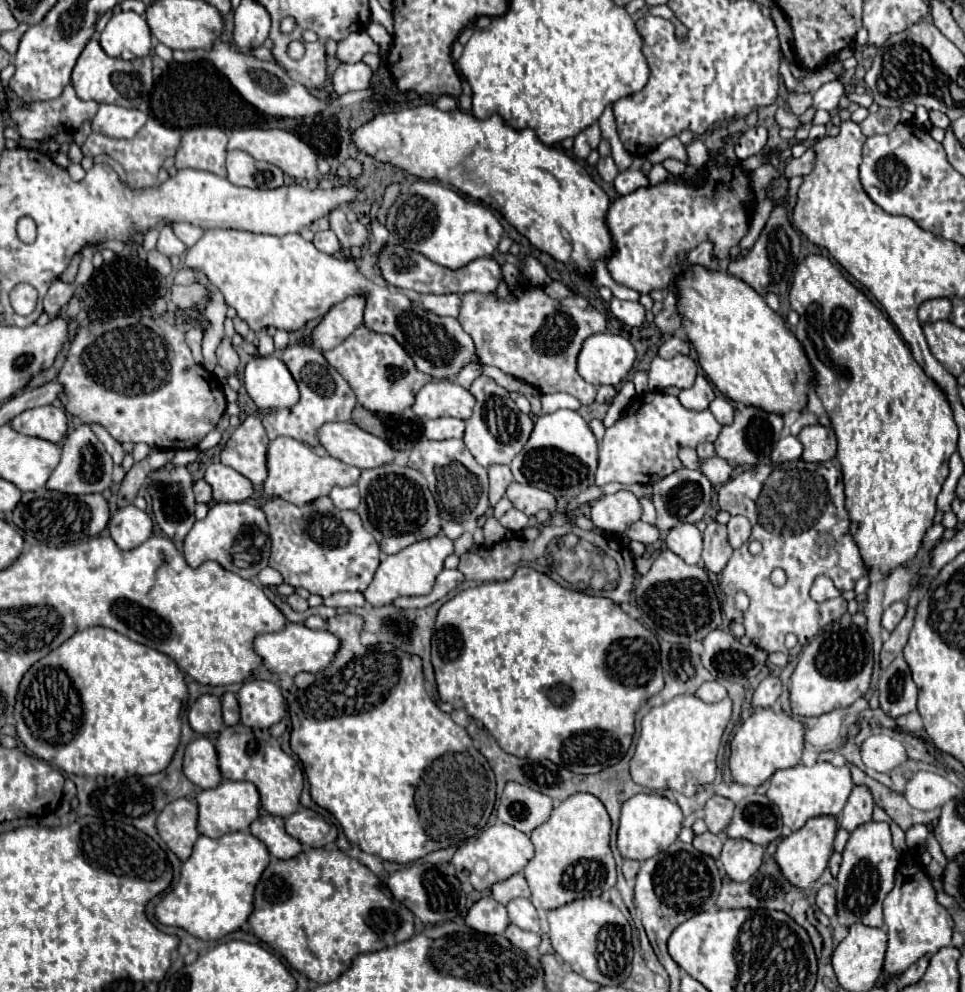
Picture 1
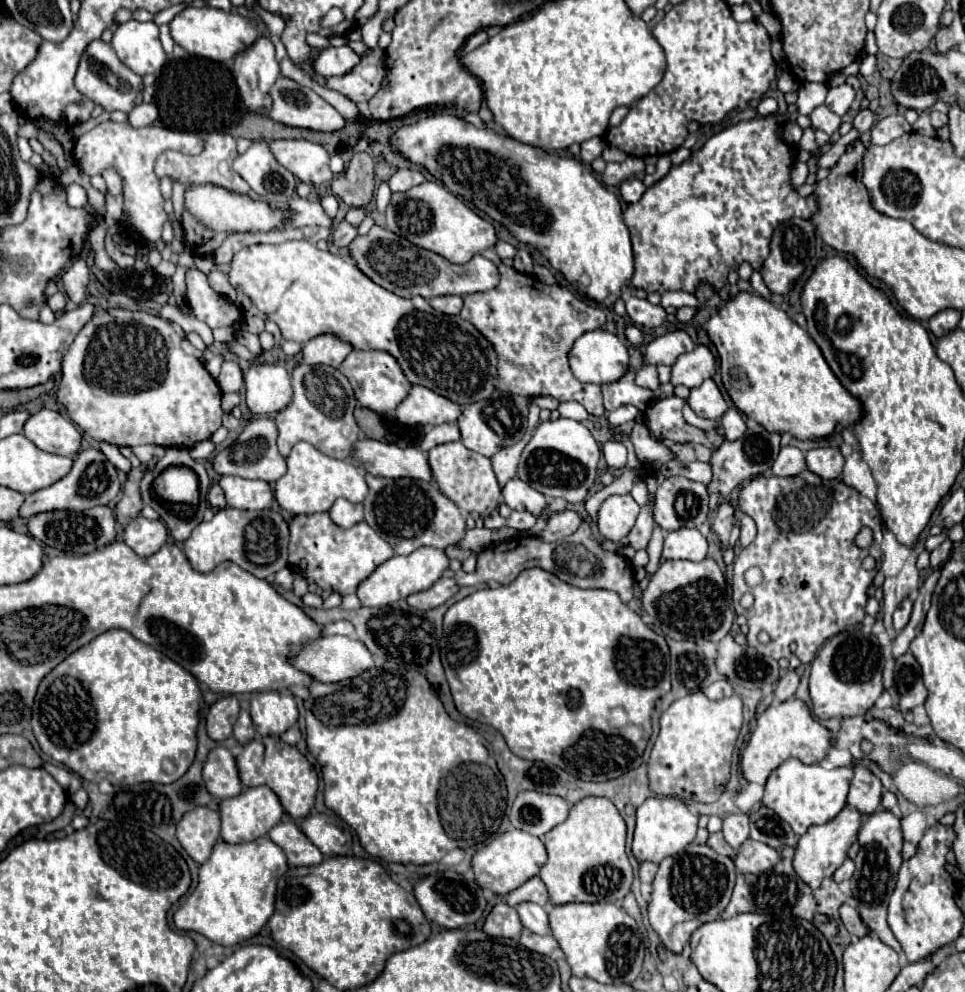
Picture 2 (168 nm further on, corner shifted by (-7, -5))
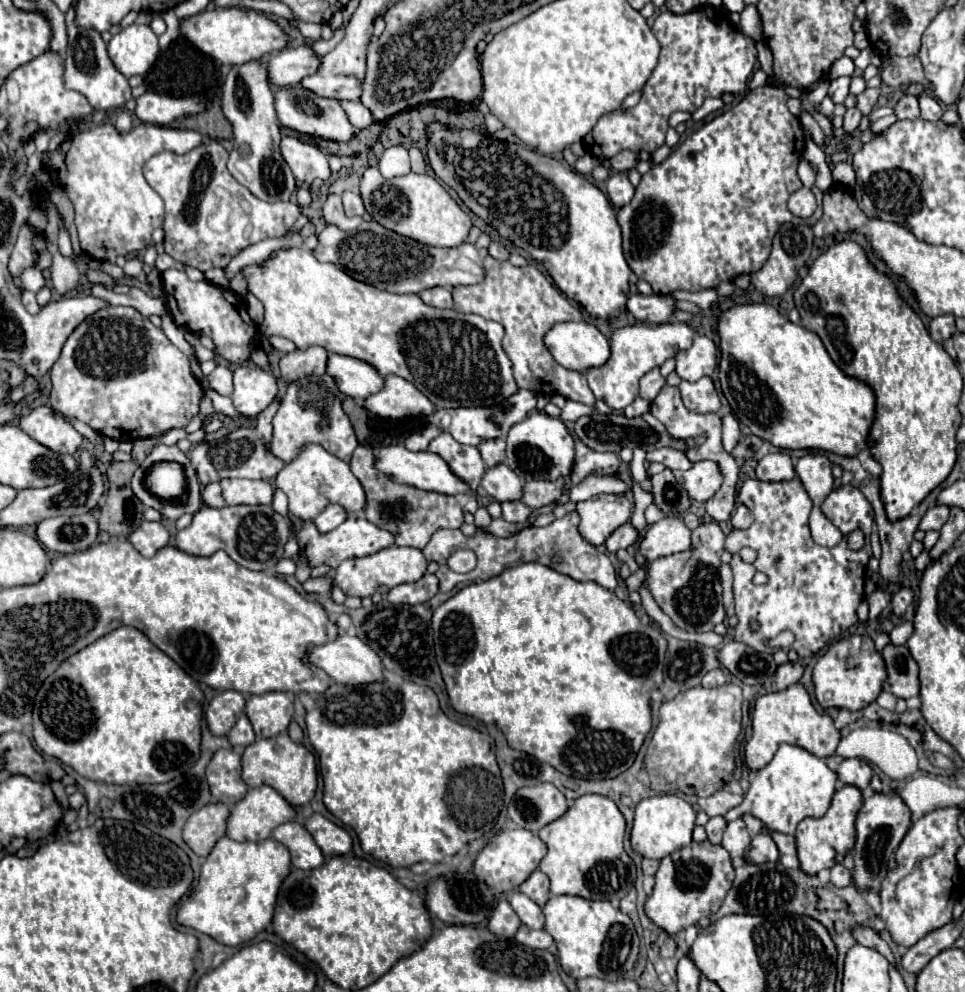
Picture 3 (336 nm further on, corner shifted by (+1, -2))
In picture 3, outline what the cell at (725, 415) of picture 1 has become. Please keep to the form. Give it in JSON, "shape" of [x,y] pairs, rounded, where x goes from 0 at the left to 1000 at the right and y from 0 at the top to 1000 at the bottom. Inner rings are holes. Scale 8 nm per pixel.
{"shape":[[[750,417],[748,419],[748,448],[752,456],[759,456],[759,452],[765,448],[767,444],[767,431],[765,431],[765,423],[759,417]]]}

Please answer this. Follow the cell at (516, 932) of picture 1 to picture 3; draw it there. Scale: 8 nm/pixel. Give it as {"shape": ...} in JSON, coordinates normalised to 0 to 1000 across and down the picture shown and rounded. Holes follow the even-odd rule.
{"shape":[[[547,933],[537,935],[535,948],[547,956],[570,956],[574,952],[574,946],[566,938],[551,938]]]}

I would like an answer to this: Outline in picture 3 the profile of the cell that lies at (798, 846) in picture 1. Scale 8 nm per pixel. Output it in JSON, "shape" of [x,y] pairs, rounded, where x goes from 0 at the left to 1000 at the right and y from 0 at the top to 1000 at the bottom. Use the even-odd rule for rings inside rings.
{"shape":[[[873,792],[866,796],[858,819],[852,825],[833,825],[825,837],[825,857],[831,879],[844,883],[852,875],[862,875],[866,869],[873,869],[875,861],[885,855],[885,827],[893,813],[893,798],[883,792]]]}

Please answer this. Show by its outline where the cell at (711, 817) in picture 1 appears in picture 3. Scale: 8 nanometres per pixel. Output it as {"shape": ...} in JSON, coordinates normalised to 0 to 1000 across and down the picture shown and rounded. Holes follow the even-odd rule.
{"shape":[[[765,825],[761,829],[754,829],[750,837],[750,847],[748,847],[748,853],[754,857],[754,861],[759,865],[771,863],[771,859],[775,857],[775,851],[777,851],[777,841],[771,827]]]}

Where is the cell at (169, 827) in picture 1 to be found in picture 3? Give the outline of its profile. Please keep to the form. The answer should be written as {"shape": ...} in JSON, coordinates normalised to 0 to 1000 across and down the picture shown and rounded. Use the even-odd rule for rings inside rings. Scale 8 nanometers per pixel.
{"shape":[[[213,810],[193,827],[189,837],[191,849],[199,855],[201,861],[209,865],[216,863],[224,847],[228,847],[234,841],[232,839],[234,825],[236,825],[234,810]]]}

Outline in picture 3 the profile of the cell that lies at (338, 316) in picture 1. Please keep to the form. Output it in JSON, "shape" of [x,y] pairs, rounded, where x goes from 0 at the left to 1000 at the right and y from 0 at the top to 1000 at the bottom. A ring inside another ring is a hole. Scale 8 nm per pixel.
{"shape":[[[321,349],[317,353],[305,353],[290,361],[290,375],[296,385],[303,385],[319,377],[336,377],[340,365],[340,353],[334,349]]]}

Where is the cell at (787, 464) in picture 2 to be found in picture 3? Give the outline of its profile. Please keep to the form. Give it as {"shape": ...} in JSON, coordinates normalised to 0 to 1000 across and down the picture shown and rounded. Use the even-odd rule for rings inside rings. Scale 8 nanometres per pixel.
{"shape":[[[802,456],[802,458],[794,458],[785,466],[783,480],[785,484],[794,484],[794,486],[808,486],[808,484],[821,484],[825,476],[815,456]]]}

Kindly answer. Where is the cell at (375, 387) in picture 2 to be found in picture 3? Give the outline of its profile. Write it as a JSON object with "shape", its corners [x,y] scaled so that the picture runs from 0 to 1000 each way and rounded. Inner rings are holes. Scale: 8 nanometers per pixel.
{"shape":[[[342,357],[338,375],[348,383],[352,395],[373,405],[398,391],[398,381],[394,375],[385,367],[371,361]]]}

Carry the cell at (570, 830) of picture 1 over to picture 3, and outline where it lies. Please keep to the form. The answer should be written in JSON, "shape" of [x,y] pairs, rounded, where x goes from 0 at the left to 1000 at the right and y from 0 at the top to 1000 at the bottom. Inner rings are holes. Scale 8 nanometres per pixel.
{"shape":[[[605,800],[597,804],[593,813],[587,817],[587,821],[582,821],[578,827],[560,837],[560,845],[566,849],[568,861],[562,865],[558,875],[570,885],[570,899],[593,901],[609,907],[632,907],[634,901],[638,899],[638,911],[640,911],[640,907],[645,907],[657,895],[659,887],[659,873],[645,853],[647,837],[649,837],[647,823],[632,804],[622,800]]]}

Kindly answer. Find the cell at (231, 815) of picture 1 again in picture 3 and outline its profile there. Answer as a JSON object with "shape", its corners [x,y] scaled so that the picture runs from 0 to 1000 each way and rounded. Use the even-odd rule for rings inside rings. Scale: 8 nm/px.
{"shape":[[[280,792],[259,794],[234,827],[234,843],[245,849],[274,847],[292,829],[305,825],[305,815]]]}

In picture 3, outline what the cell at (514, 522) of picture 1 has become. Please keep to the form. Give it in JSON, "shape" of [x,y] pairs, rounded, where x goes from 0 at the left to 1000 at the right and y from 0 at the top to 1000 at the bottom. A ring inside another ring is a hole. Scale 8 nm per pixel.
{"shape":[[[522,506],[522,508],[520,508],[520,518],[522,518],[520,522],[522,522],[524,526],[543,528],[543,526],[547,524],[549,516],[551,516],[551,512],[545,510],[543,506]]]}

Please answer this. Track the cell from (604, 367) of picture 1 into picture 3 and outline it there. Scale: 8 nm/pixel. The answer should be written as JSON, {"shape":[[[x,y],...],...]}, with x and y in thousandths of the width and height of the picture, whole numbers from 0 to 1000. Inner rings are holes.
{"shape":[[[605,323],[576,327],[564,343],[574,363],[589,373],[607,375],[632,363],[632,345],[618,329]]]}

